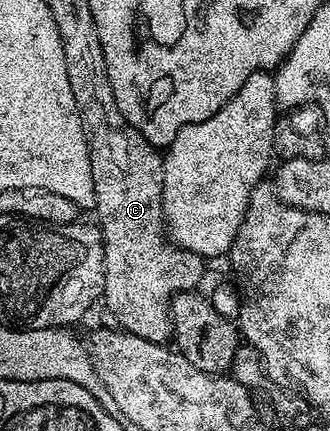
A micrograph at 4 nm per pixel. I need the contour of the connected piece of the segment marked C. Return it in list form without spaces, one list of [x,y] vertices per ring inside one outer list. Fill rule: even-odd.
[[[91,39],[93,45],[69,45],[61,47],[65,55],[65,71],[69,75],[69,87],[73,91],[75,106],[79,108],[79,118],[83,124],[83,132],[87,134],[87,143],[91,151],[91,191],[93,194],[93,212],[95,211],[99,230],[103,233],[104,262],[114,256],[129,259],[134,269],[107,269],[103,273],[103,297],[107,300],[107,309],[120,321],[126,332],[136,333],[141,339],[149,339],[167,343],[173,337],[173,318],[171,315],[171,299],[178,293],[189,293],[198,290],[203,281],[204,258],[197,254],[191,257],[191,273],[169,273],[169,263],[157,265],[157,271],[151,273],[151,257],[155,251],[133,241],[125,239],[155,239],[155,221],[165,223],[163,219],[163,153],[156,146],[150,145],[133,126],[127,124],[117,107],[117,99],[113,95],[113,87],[109,83],[109,71],[105,67],[105,51],[101,51],[101,41]]]

